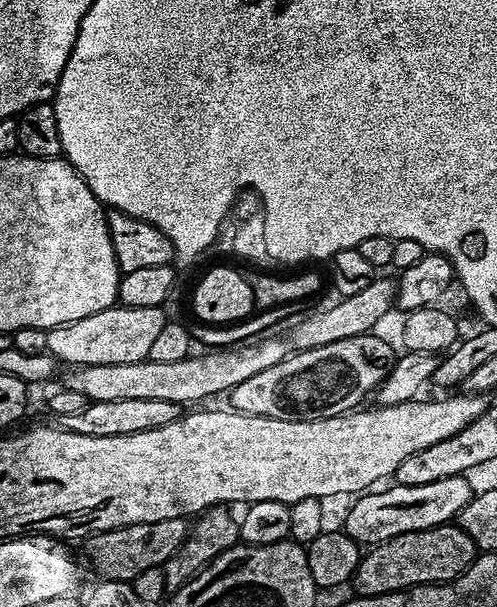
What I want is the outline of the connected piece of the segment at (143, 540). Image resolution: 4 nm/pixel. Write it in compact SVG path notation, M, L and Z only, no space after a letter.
M176 518L175 520L159 520L155 524L135 524L134 526L124 526L108 530L102 534L94 534L84 543L85 554L89 557L89 562L93 565L93 570L101 580L112 580L114 582L132 583L139 572L147 572L147 568L156 566L164 567L165 563L173 557L174 552L180 548L182 542L187 537L186 519Z

